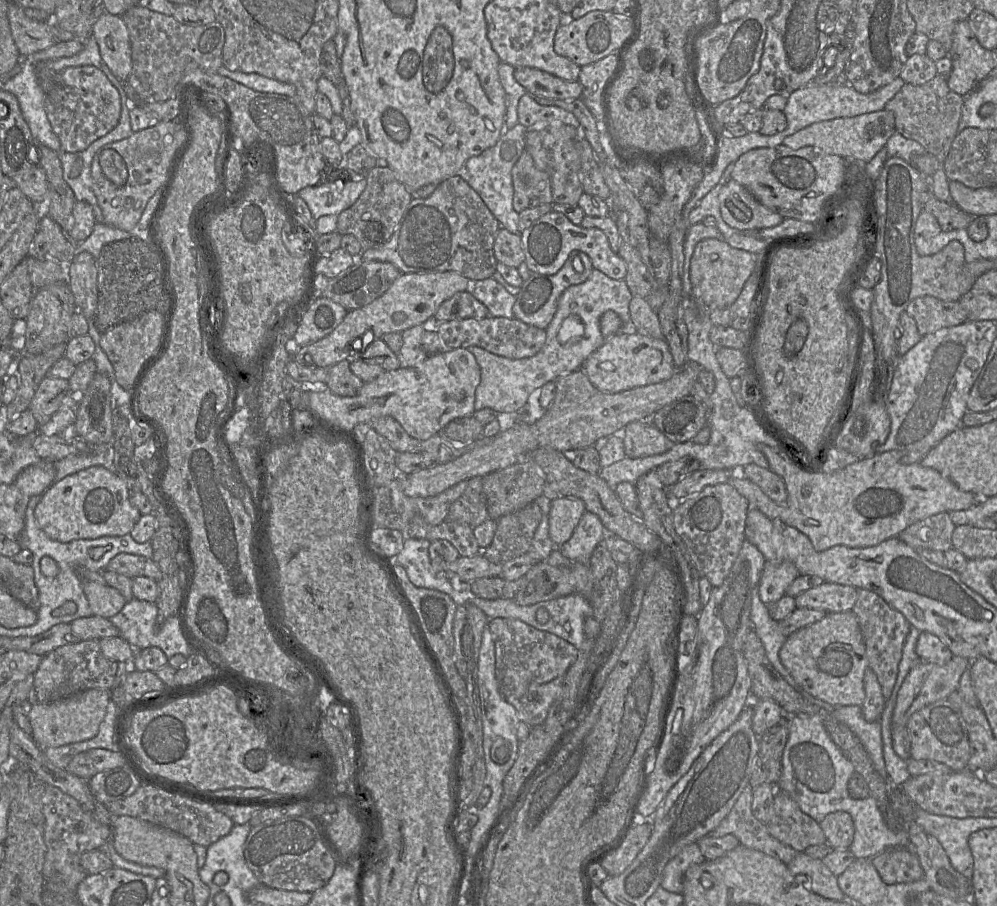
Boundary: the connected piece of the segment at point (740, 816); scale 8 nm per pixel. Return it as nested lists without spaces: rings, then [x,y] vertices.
[[[748,784],[727,816],[709,835],[718,838],[732,834],[741,845],[788,864],[798,852],[774,838],[768,832],[766,824],[753,815],[752,792],[753,788]]]

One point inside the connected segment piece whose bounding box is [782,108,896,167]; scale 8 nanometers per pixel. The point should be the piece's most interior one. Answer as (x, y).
(858, 139)

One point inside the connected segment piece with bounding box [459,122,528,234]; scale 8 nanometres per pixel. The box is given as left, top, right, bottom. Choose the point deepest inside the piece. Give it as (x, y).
(489, 174)

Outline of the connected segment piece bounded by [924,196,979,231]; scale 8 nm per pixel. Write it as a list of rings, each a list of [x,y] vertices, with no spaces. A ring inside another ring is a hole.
[[[929,196],[924,204],[924,211],[935,216],[943,231],[967,229],[974,217],[979,217],[971,216],[955,203],[938,200],[935,196]]]

